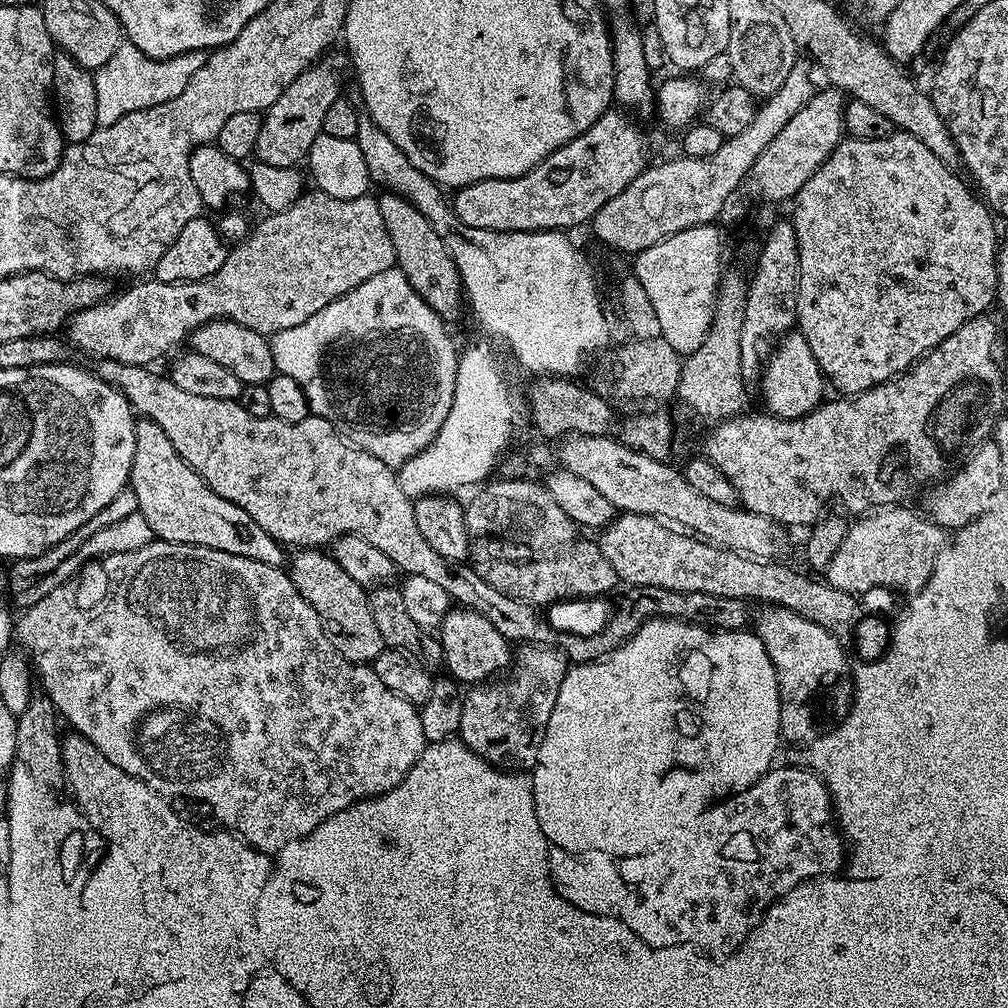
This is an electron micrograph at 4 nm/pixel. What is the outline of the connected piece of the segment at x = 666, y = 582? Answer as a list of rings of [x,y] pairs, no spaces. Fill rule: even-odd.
[[[626,512],[617,515],[615,520],[599,533],[598,549],[601,557],[612,567],[612,571],[619,573],[619,579],[624,584],[626,582],[636,588],[661,588],[680,592],[680,538],[683,533],[652,516]]]

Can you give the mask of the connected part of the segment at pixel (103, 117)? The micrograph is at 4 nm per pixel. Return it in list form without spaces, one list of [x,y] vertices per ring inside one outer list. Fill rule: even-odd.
[[[122,42],[118,50],[114,50],[114,58],[102,67],[95,69],[96,93],[98,94],[98,114],[96,123],[105,128],[118,118],[130,114],[134,110],[146,110],[159,104],[169,104],[190,82],[190,78],[198,70],[202,70],[206,59],[203,51],[184,52],[180,56],[172,56],[169,60],[152,60],[138,46]]]

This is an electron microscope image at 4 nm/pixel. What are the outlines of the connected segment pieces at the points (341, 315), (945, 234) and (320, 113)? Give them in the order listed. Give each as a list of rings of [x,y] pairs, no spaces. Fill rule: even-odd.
[[[399,267],[382,270],[374,278],[366,278],[346,294],[330,302],[318,314],[306,318],[302,326],[282,330],[270,336],[276,371],[294,378],[308,399],[313,417],[331,422],[355,447],[362,448],[396,470],[410,456],[416,455],[443,427],[441,416],[360,416],[368,412],[368,396],[372,392],[388,392],[388,388],[372,388],[372,384],[428,384],[428,400],[436,404],[436,364],[456,364],[458,349],[452,345],[440,316],[433,305],[420,296]]]
[[[896,130],[892,135],[877,140],[844,138],[794,197],[796,209],[792,212],[790,223],[796,229],[796,245],[800,251],[800,281],[796,284],[798,332],[809,343],[810,350],[816,352],[815,356],[820,356],[824,368],[827,368],[827,383],[836,387],[836,392],[845,397],[869,392],[887,380],[896,379],[900,373],[907,372],[916,361],[950,338],[950,334],[954,334],[954,330],[958,330],[970,318],[985,315],[989,311],[988,307],[997,299],[1000,269],[996,224],[988,213],[989,205],[983,199],[975,200],[971,190],[952,172],[955,171],[934,158],[932,151],[909,132]]]
[[[327,58],[313,62],[302,74],[266,110],[266,119],[261,123],[255,155],[270,166],[294,168],[307,161],[308,152],[314,146],[315,139],[323,133],[322,118],[326,118],[326,110],[342,94],[340,88],[340,72],[336,64]]]

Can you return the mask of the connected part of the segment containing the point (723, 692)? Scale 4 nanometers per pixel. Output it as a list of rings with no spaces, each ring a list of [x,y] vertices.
[[[657,618],[648,620],[625,644],[618,646],[601,660],[591,660],[588,664],[572,666],[572,674],[565,681],[564,688],[559,691],[558,702],[550,713],[549,722],[545,726],[544,736],[541,739],[539,748],[535,750],[534,763],[530,768],[532,769],[532,772],[530,771],[530,779],[532,782],[532,797],[536,807],[536,817],[540,823],[542,834],[548,839],[549,845],[553,849],[565,853],[568,848],[608,848],[608,840],[612,840],[612,844],[616,844],[616,848],[620,848],[620,828],[624,828],[624,824],[620,824],[620,820],[624,820],[624,816],[604,816],[604,812],[636,812],[636,852],[640,853],[640,848],[644,848],[644,844],[652,844],[652,836],[656,836],[656,832],[664,832],[664,828],[668,829],[668,824],[672,824],[672,820],[676,820],[676,816],[680,816],[680,812],[684,812],[684,808],[707,808],[713,802],[719,801],[720,798],[716,794],[716,728],[724,728],[724,776],[757,776],[759,781],[763,781],[770,772],[766,768],[768,756],[772,756],[772,748],[776,748],[776,694],[773,685],[775,674],[772,673],[773,667],[771,664],[770,658],[766,654],[766,646],[760,641],[755,631],[737,630],[726,632],[713,630],[699,624],[690,624],[686,620]]]

